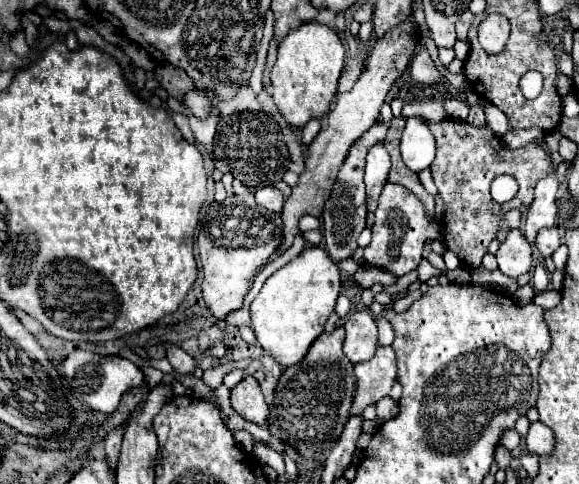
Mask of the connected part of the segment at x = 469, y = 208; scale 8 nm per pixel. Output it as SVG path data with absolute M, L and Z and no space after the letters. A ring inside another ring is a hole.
M445 118L441 122L427 122L427 126L437 140L437 156L431 164L431 174L439 196L445 200L443 240L465 266L479 268L481 258L487 254L489 242L497 238L497 228L503 214L533 202L537 180L551 172L549 154L539 142L531 142L519 150L509 150L487 124L475 128L467 122ZM499 174L509 174L519 182L517 196L507 204L497 204L489 194L489 186Z

